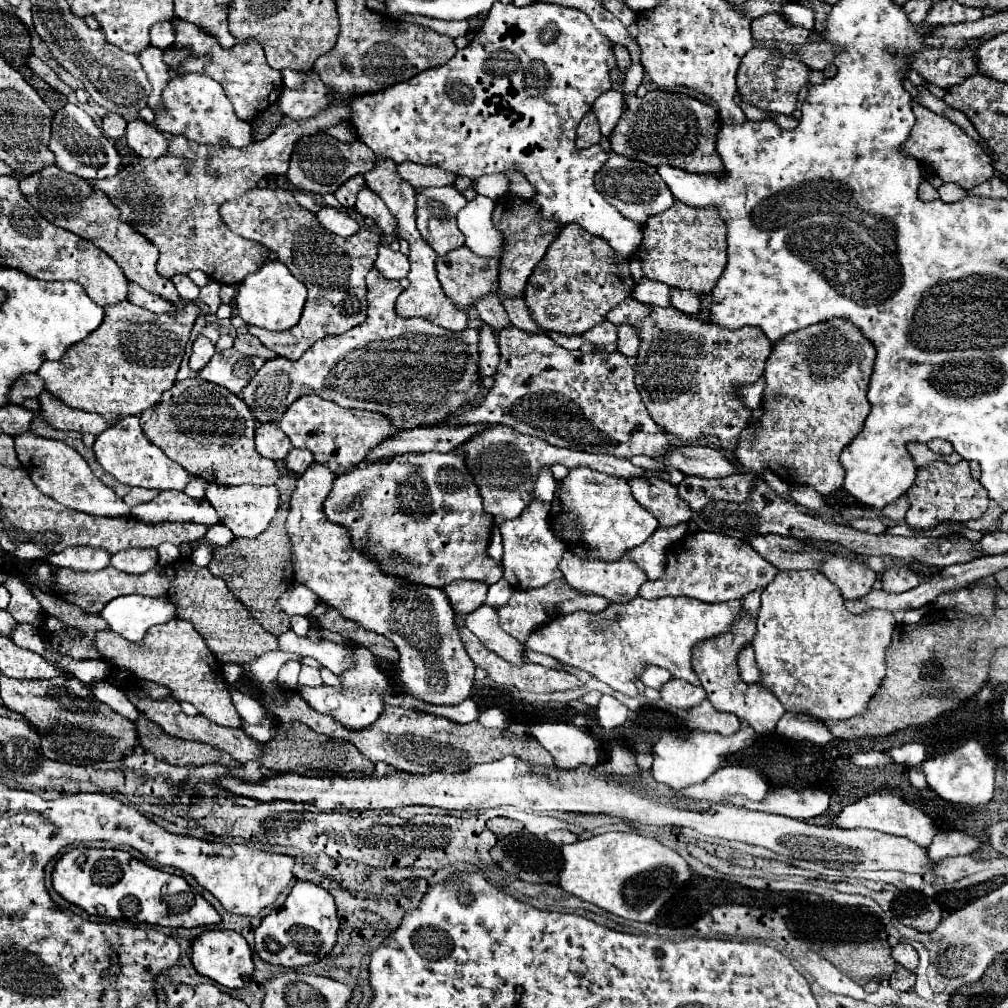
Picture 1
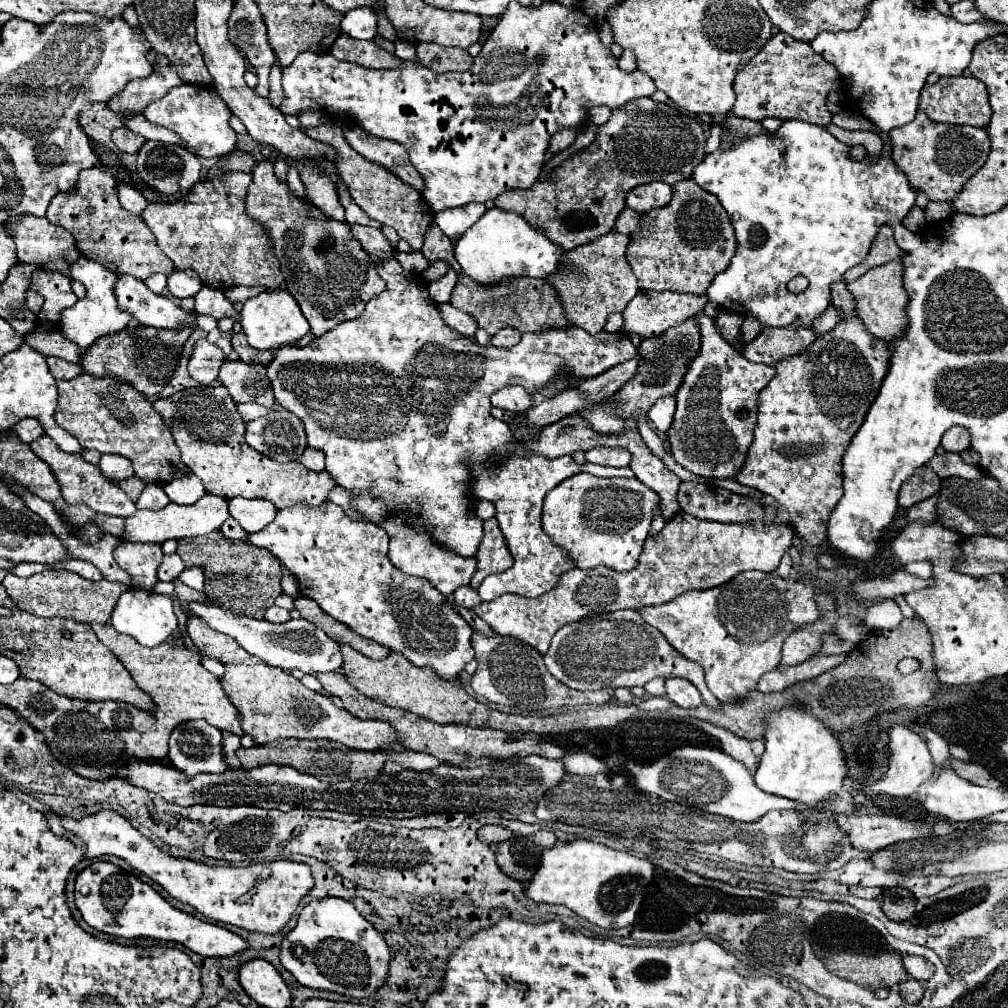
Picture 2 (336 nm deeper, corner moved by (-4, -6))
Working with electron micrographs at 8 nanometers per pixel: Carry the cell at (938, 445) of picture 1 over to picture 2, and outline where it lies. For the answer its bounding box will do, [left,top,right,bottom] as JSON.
[942,427,970,453]

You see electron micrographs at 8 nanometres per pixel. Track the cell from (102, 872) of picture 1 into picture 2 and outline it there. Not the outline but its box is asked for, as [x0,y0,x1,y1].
[74,861,248,957]

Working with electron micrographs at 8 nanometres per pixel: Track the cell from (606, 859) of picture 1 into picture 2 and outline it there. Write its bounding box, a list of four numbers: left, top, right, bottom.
[526,839,654,929]

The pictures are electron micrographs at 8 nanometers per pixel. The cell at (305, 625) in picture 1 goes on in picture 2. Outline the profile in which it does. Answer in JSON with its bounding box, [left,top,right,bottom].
[190,603,344,673]

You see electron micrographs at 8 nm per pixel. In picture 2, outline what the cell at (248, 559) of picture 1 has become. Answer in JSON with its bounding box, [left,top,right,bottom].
[176,539,282,619]

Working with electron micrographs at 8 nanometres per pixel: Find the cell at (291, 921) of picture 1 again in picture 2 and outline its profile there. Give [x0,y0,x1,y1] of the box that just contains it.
[280,897,390,999]

